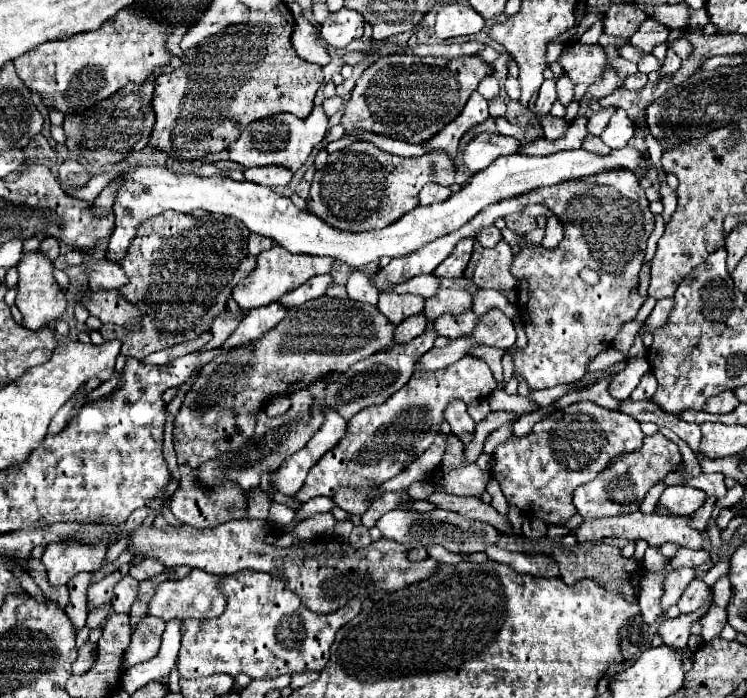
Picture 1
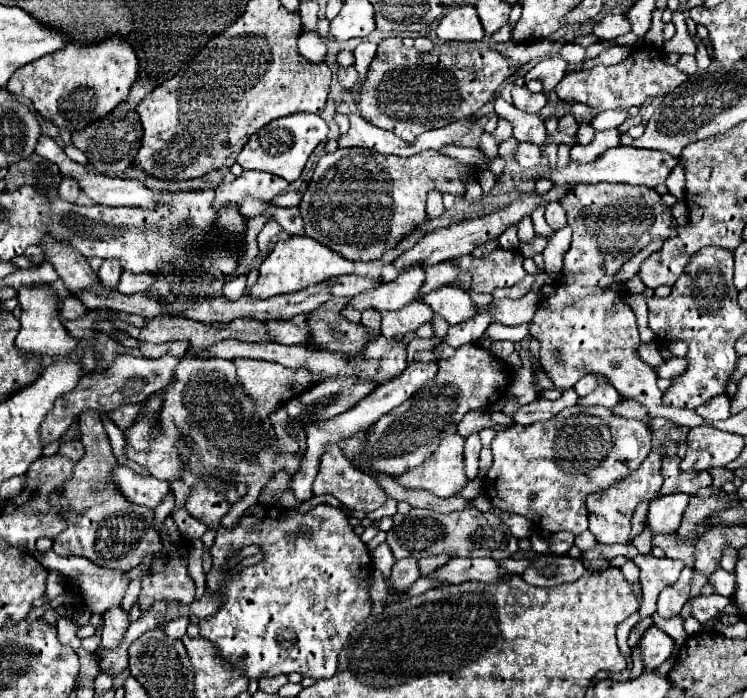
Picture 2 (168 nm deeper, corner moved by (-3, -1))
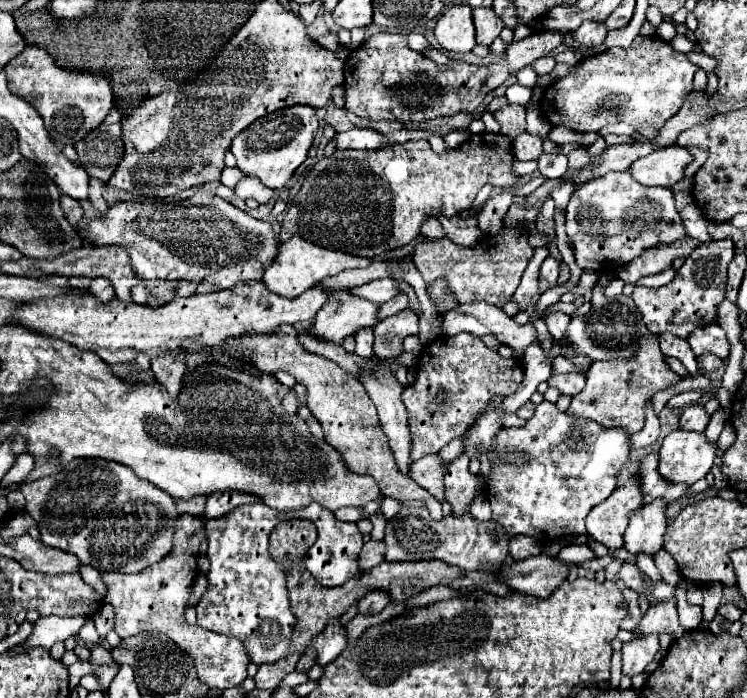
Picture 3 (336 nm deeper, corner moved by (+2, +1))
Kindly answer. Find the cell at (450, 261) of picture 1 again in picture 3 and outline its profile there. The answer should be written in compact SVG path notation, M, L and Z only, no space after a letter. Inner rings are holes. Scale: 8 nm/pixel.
M400 292L400 294L396 294L390 302L386 302L386 304L380 306L378 318L384 320L386 316L396 314L396 312L400 312L400 310L404 310L404 308L408 308L408 296L406 296L406 292Z

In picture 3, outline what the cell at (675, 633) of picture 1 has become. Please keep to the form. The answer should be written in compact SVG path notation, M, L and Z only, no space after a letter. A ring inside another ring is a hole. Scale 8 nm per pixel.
M656 634L634 636L630 642L622 646L622 672L626 676L634 676L644 672L644 668L654 660L660 650L660 642Z

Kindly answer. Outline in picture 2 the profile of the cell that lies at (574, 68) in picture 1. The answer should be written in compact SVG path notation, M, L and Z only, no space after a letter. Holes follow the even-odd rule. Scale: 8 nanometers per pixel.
M645 45L640 46L638 49L632 51L637 52L637 50L643 49L643 58L637 58L637 56L629 56L627 60L623 60L621 64L615 64L615 66L603 66L603 64L599 64L599 66L595 66L595 68L591 68L591 70L585 70L585 72L571 72L571 74L567 74L559 84L557 84L557 88L555 88L555 92L559 94L559 98L563 100L563 102L579 102L579 104L587 104L589 108L593 108L593 112L603 112L603 110L613 110L613 108L619 108L619 110L625 110L625 108L631 108L631 106L637 106L637 108L641 108L641 106L645 106L647 104L647 100L649 98L657 98L657 96L667 96L667 94L671 94L671 90L675 90L677 86L681 86L689 76L685 74L685 72L681 72L677 66L671 66L671 64L665 64L663 62L663 58L661 58L661 54L657 52L657 50L653 50L653 48L645 48Z

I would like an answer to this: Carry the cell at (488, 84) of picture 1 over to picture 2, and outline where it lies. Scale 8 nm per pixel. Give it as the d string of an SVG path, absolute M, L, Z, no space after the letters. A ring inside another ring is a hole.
M503 98L495 100L495 112L499 118L505 118L513 124L513 136L519 142L531 142L543 146L547 140L545 124L537 114L523 114L513 104L507 104Z

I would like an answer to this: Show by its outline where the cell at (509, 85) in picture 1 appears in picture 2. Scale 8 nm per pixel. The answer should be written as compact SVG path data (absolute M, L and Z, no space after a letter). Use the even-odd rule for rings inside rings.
M513 86L513 104L519 110L535 114L535 112L539 112L547 104L547 98L543 94L529 92L525 86Z

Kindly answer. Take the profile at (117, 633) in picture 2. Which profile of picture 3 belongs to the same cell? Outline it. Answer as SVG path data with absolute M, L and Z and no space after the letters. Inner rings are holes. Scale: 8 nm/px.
M82 566L82 580L86 580L86 584L90 584L94 588L94 592L98 592L100 596L108 594L108 588L102 580L102 572L98 572L96 568L90 566Z

